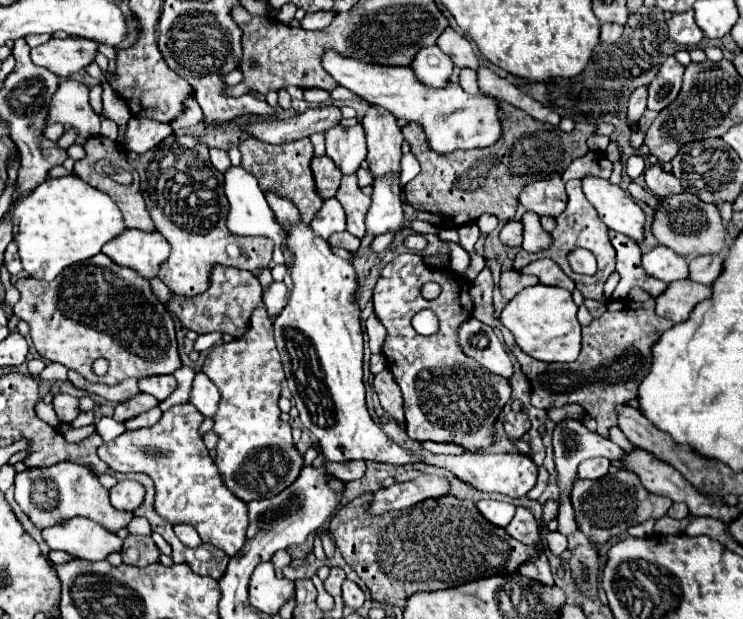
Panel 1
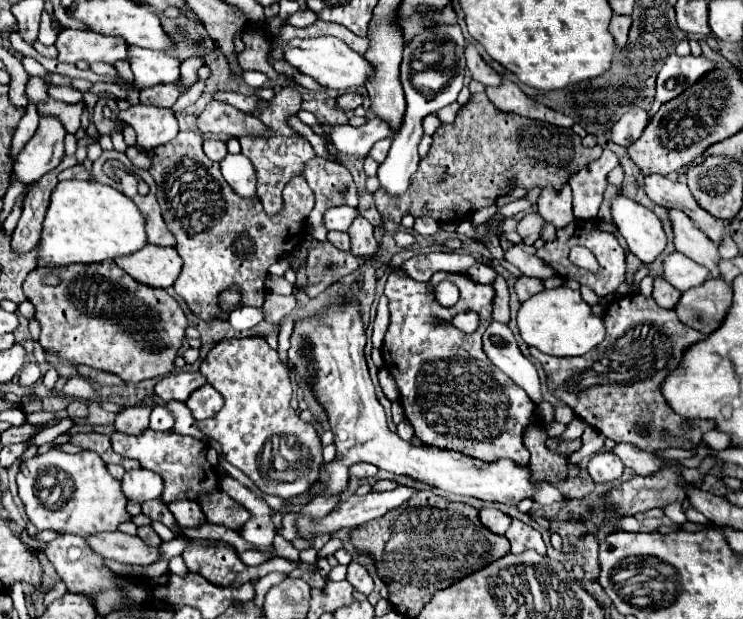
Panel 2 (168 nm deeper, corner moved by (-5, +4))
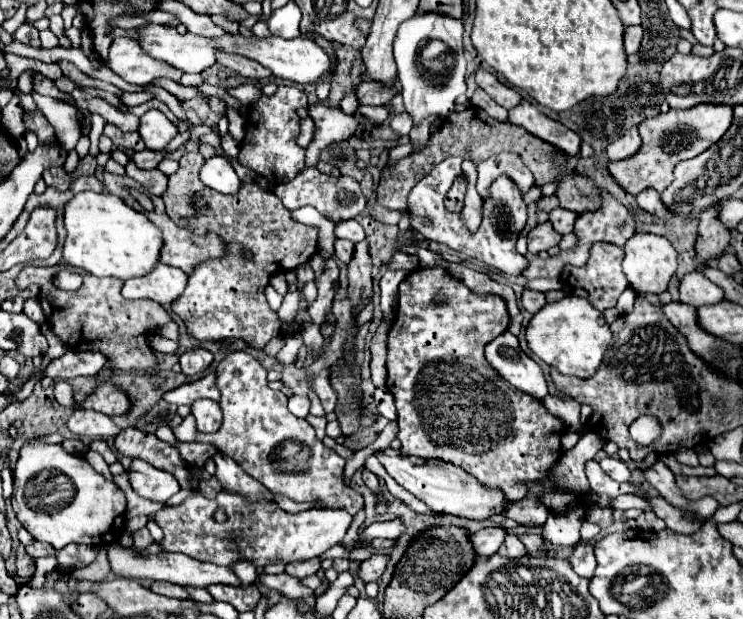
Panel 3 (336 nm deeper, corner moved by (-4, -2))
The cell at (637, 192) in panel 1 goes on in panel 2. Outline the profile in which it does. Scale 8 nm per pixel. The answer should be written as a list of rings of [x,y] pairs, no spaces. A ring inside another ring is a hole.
[[[670,211],[670,219],[674,227],[676,249],[686,257],[690,257],[692,261],[704,265],[712,277],[720,277],[718,247],[704,233],[700,233],[698,227],[694,227],[688,215],[682,215],[680,211]]]

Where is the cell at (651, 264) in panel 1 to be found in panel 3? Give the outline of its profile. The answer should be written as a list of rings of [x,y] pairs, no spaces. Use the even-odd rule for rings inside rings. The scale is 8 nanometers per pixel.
[[[701,271],[685,273],[679,281],[679,299],[687,305],[711,305],[725,299],[721,287],[711,283]]]

